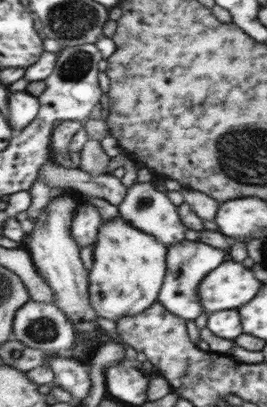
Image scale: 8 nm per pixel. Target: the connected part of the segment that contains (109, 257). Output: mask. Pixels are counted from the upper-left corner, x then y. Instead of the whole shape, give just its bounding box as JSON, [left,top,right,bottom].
[88,215,165,321]

